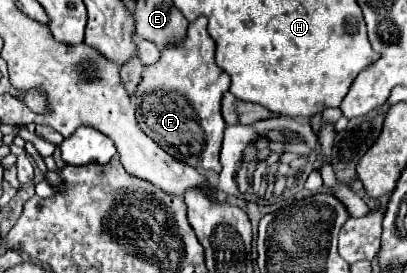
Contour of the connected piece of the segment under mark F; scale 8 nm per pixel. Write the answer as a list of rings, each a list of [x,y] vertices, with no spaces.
[[[204,16],[194,20],[188,26],[188,36],[180,46],[164,48],[160,60],[144,68],[142,84],[138,84],[136,88],[136,120],[142,132],[150,136],[156,144],[160,144],[160,148],[170,152],[170,156],[174,156],[176,160],[182,160],[200,170],[220,172],[222,166],[220,166],[218,156],[220,156],[222,136],[226,128],[226,122],[220,112],[220,104],[222,104],[224,92],[230,88],[230,76],[222,68],[216,66],[216,60],[214,60],[216,42],[208,34],[206,24],[208,20]]]

